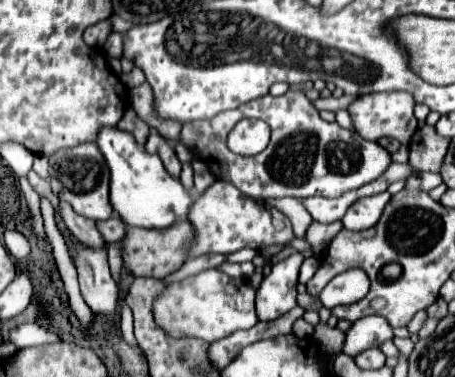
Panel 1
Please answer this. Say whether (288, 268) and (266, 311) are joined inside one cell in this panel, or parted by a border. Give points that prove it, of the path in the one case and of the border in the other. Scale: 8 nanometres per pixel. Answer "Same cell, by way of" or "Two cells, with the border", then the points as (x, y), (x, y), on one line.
Same cell, by way of (279, 289)

